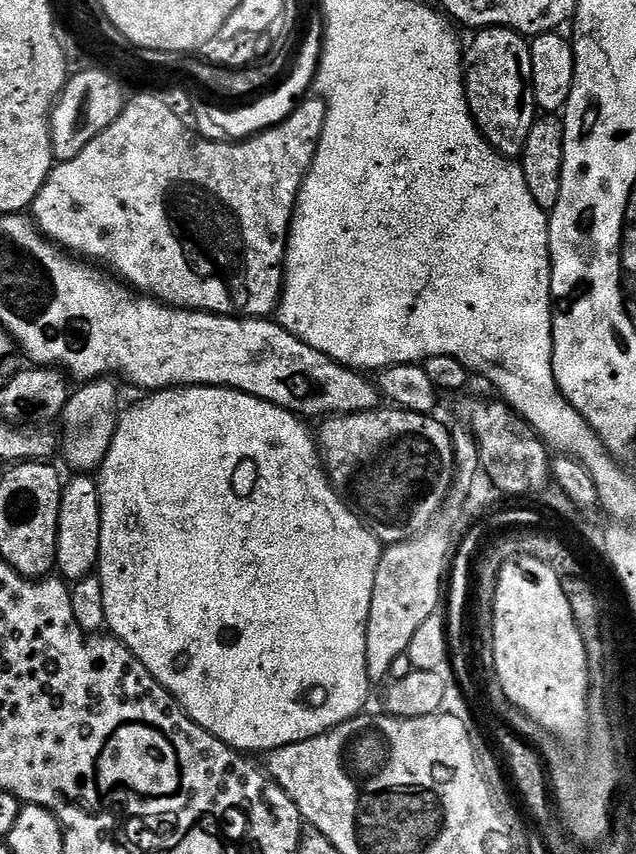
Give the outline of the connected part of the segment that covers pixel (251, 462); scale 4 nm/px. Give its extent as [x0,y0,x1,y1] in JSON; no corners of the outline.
[98,386,382,754]

